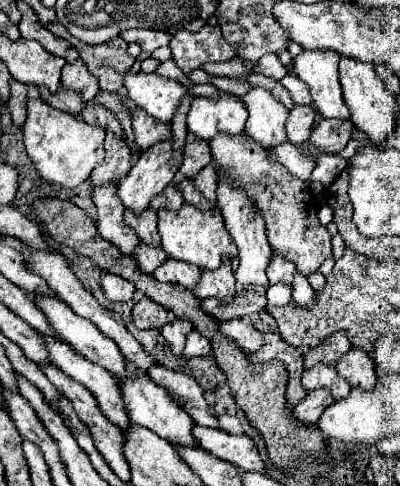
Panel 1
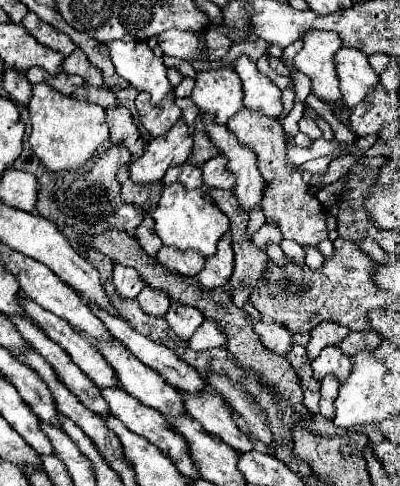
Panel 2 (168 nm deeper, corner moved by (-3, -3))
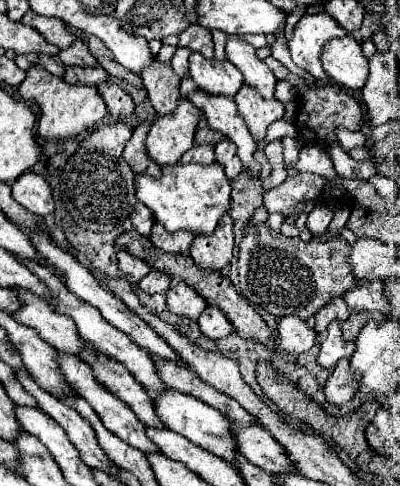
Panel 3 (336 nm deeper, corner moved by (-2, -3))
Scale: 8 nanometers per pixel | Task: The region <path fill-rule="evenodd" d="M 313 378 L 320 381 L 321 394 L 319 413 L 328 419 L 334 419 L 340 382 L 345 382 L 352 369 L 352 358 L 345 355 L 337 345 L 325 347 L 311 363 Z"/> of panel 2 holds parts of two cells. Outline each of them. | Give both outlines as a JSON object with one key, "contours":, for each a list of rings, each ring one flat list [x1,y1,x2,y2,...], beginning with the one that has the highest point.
{"contours":[[[337,345,325,347,311,363,313,378,321,382,323,377,333,374,338,381,345,382,352,369,352,358,345,355]],[[333,374,321,379,320,390,318,392,321,394,319,401,319,413,321,416,327,417,328,419,335,418,335,401,337,400,339,387,340,381]]]}

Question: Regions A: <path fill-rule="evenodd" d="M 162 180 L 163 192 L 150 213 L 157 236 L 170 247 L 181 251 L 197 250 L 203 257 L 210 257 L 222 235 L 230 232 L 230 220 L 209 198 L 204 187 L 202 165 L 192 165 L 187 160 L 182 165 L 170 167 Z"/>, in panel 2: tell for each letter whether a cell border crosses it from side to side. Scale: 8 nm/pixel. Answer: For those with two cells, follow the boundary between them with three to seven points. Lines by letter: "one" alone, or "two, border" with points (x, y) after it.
A: two, border (203, 186), (188, 188), (181, 182), (175, 181), (164, 187)

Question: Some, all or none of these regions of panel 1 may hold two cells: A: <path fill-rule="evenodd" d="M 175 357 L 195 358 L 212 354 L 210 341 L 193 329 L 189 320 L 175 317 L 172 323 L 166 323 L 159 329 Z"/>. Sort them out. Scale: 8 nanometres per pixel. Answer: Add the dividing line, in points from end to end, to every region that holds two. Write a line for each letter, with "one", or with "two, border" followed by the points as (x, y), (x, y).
A: two, border (193, 329), (186, 337), (182, 350), (183, 356)

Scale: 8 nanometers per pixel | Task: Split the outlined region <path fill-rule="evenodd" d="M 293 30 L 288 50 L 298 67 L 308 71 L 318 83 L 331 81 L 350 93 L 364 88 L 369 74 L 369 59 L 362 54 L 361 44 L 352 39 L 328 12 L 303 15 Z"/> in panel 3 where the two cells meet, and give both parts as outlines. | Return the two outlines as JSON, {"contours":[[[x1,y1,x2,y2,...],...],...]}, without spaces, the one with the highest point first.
{"contours":[[[328,12,303,15,293,30,288,43,292,61,308,71,318,83,329,82,320,62,320,54,328,42,346,36,347,31]],[[350,34,328,42,320,54,320,62,331,82,350,93,364,88,369,74,369,59,362,54,361,44]]]}

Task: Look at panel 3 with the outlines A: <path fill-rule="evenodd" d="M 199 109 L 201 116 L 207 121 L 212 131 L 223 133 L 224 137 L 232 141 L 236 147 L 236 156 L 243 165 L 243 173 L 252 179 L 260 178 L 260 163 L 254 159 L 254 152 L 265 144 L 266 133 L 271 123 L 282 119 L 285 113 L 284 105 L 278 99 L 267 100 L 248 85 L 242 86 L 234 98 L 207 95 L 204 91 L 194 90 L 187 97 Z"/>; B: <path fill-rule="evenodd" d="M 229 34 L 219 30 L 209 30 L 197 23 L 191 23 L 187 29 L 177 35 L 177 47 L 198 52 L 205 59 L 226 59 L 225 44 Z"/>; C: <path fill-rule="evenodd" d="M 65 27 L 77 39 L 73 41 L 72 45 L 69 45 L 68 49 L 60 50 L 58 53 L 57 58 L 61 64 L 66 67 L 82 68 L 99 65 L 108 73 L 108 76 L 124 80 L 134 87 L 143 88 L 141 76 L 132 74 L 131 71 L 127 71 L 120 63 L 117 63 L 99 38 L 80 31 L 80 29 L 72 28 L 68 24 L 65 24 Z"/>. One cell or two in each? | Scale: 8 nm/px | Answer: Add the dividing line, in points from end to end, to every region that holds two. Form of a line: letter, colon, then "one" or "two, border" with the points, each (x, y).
A: two, border (233, 98), (236, 112), (247, 126), (247, 130), (252, 138), (260, 145)
B: two, border (210, 30), (213, 43), (213, 57)
C: two, border (77, 38), (80, 38), (85, 43), (90, 54), (99, 64)

